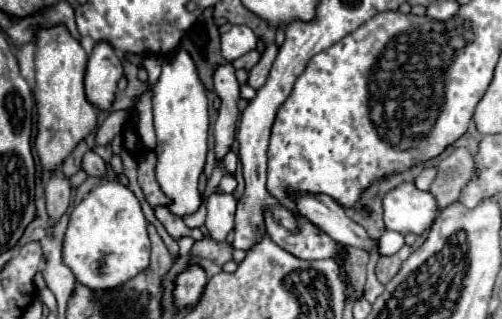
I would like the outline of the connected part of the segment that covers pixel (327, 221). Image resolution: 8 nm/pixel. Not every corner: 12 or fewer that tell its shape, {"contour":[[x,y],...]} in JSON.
{"contour":[[326,194],[296,200],[300,214],[342,246],[378,250]]}

